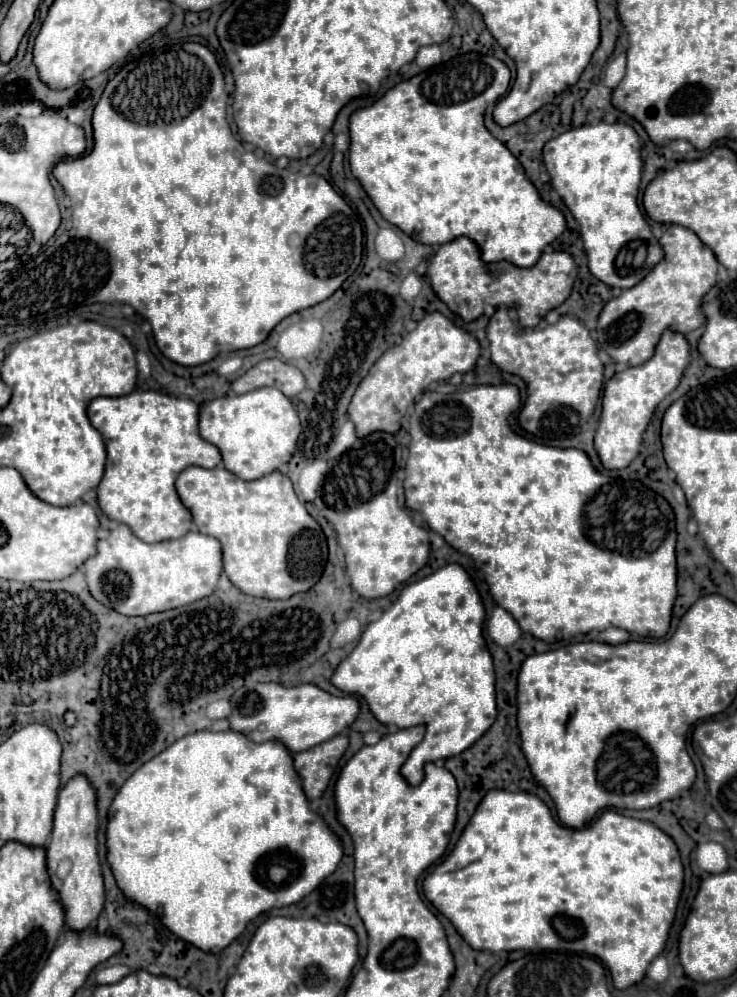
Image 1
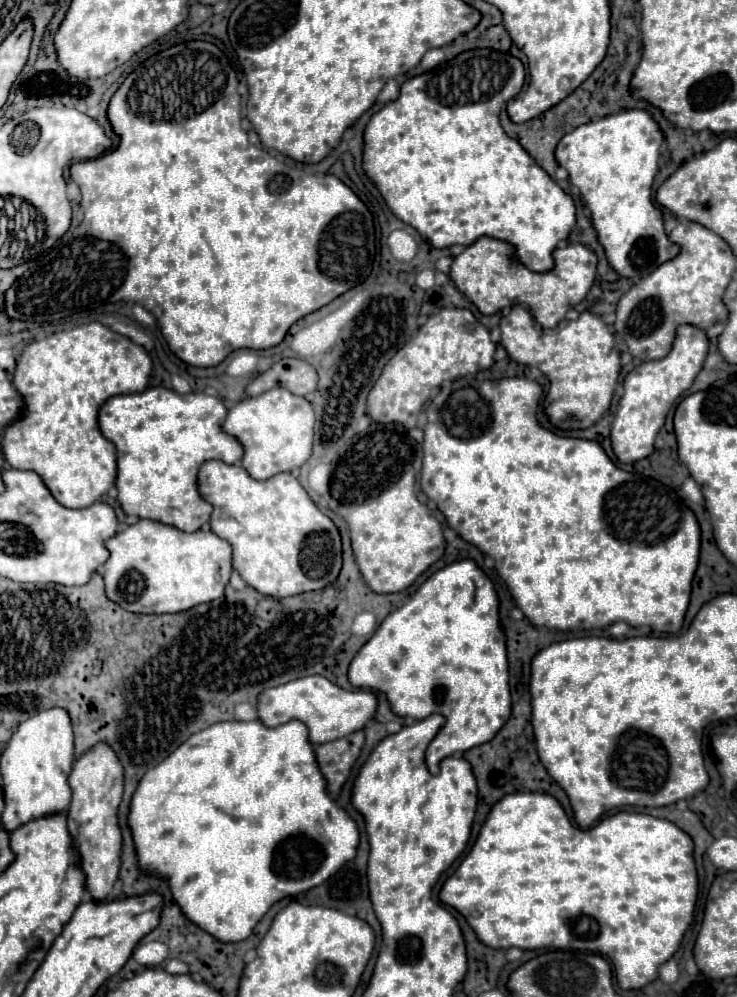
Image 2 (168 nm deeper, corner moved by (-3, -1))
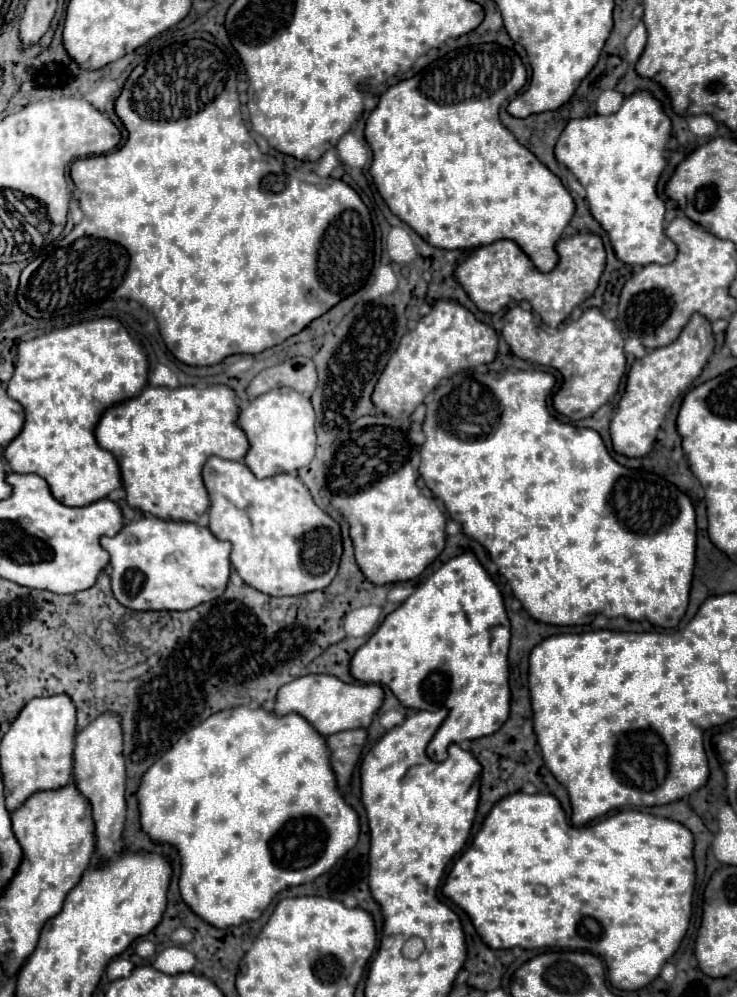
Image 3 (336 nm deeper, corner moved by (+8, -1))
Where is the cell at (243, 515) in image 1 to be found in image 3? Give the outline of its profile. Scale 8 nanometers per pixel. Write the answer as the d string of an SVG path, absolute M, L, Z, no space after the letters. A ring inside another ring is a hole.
M211 456L203 466L203 482L211 500L209 530L219 540L229 540L233 544L231 564L245 584L269 596L295 596L321 590L331 584L337 574L343 550L341 530L331 516L315 506L309 490L297 476L277 474L259 480L243 462L231 462L219 456Z

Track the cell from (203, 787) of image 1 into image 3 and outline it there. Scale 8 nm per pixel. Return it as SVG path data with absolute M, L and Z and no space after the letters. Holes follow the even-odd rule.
M229 708L229 710L221 710L209 716L197 728L185 732L185 736L181 736L181 740L161 760L157 760L157 764L153 764L149 772L145 772L137 788L137 800L139 800L139 822L141 822L143 832L155 844L169 844L177 848L179 852L179 858L181 858L179 894L183 902L207 924L221 930L257 920L277 892L313 882L317 876L325 874L343 854L347 854L357 844L357 838L359 838L359 818L355 810L347 806L343 796L337 792L335 776L333 776L333 770L329 768L329 750L327 750L325 738L317 734L315 728L299 714L287 714L287 716L277 718L271 712L265 712L261 708L255 708L255 710Z

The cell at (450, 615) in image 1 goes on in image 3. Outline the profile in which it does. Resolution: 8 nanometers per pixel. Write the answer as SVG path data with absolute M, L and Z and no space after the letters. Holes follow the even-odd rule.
M461 554L445 562L399 608L387 614L387 618L373 632L373 636L353 654L351 676L359 682L387 686L405 708L447 708L449 716L443 720L443 724L439 726L439 730L427 746L427 756L433 762L443 762L451 744L489 736L497 732L507 720L511 698L507 650L509 620L505 614L501 592L473 554Z

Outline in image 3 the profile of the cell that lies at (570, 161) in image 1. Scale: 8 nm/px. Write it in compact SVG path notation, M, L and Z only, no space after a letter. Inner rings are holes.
M639 92L621 104L619 112L609 116L591 116L569 120L555 144L555 158L559 164L565 164L567 170L585 186L587 202L591 216L607 232L613 252L619 262L629 266L647 266L647 264L669 264L675 260L677 248L663 234L663 214L665 202L657 194L657 180L665 168L665 144L671 138L671 120L663 114L661 104L649 94Z

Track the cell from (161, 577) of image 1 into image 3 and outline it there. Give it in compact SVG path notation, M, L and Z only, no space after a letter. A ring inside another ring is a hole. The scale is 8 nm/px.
M143 516L141 520L123 526L113 538L101 538L101 546L111 556L111 592L119 604L131 610L191 610L203 602L219 598L229 582L231 544L217 540L209 528L201 528L193 522L171 522Z

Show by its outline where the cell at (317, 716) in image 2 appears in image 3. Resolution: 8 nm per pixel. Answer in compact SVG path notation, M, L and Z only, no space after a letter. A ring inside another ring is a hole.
M309 674L295 678L279 688L273 714L285 716L295 712L303 716L321 736L331 736L343 730L367 728L371 724L371 718L379 710L381 702L383 702L383 688L379 684L345 684L335 676Z

